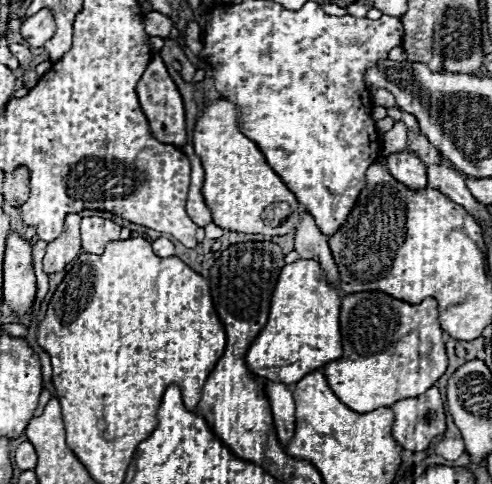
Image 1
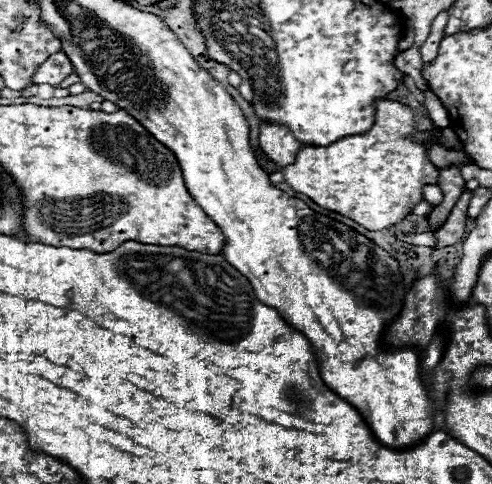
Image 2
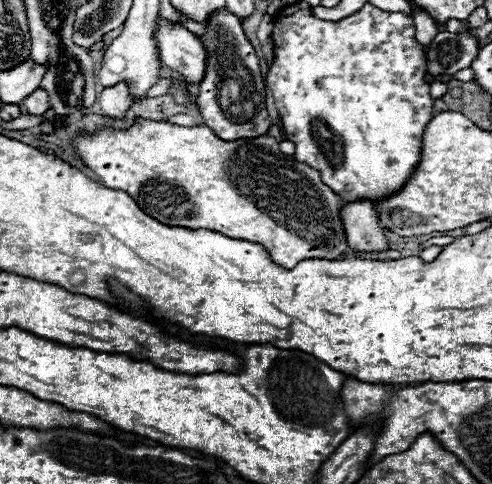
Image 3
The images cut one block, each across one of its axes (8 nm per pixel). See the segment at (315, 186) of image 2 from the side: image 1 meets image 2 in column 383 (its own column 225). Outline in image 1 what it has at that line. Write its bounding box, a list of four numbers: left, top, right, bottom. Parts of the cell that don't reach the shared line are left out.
[192,100,304,236]

